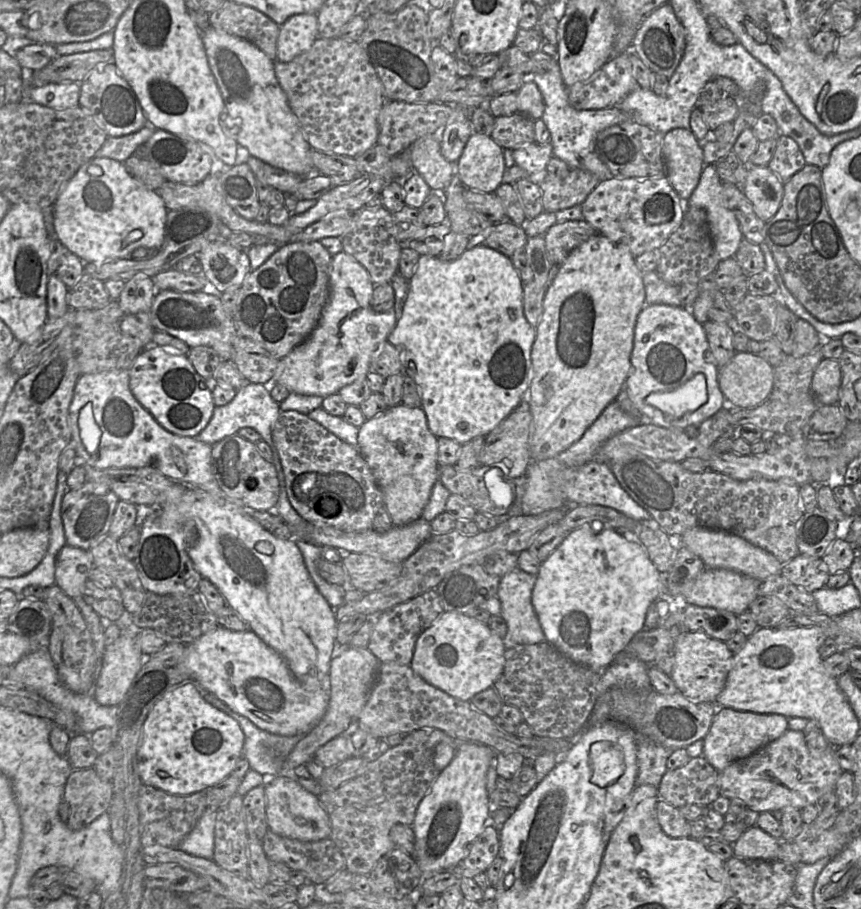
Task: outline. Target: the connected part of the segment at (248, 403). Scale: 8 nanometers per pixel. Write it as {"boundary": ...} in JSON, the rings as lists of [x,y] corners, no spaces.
{"boundary":[[[248,383],[237,391],[236,395],[229,403],[223,406],[215,406],[210,421],[194,438],[213,446],[224,437],[237,434],[238,430],[241,428],[250,427],[255,429],[270,446],[273,458],[279,458],[278,451],[272,441],[271,432],[280,411],[279,403],[271,397],[268,385]]]}

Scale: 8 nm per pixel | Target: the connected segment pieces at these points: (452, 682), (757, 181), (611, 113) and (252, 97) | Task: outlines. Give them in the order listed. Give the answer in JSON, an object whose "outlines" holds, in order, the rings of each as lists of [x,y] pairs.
{"outlines":[[[[444,611],[418,638],[411,669],[426,682],[463,701],[492,688],[505,666],[503,639],[488,624],[469,615]]],[[[746,166],[742,190],[758,217],[768,222],[779,210],[784,183],[768,166]]],[[[559,63],[544,74],[526,77],[538,86],[543,96],[545,110],[541,120],[550,131],[553,155],[566,162],[570,168],[579,168],[591,172],[600,181],[612,179],[614,175],[595,151],[596,138],[604,129],[628,121],[629,117],[617,107],[594,110],[573,108],[568,98],[569,87],[563,81]]],[[[212,26],[202,32],[202,40],[211,72],[225,103],[225,110],[232,118],[241,119],[237,143],[247,148],[251,156],[273,167],[300,176],[314,174],[311,147],[277,80],[274,61],[251,42],[218,31]]]]}

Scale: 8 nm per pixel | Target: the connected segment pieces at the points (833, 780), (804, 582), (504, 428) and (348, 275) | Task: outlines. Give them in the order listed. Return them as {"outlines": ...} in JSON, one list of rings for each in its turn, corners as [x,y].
{"outlines":[[[[787,730],[776,740],[752,755],[732,762],[720,773],[720,795],[741,799],[757,812],[782,810],[791,806],[800,810],[815,804],[827,792],[835,791],[844,770],[840,767],[835,746],[829,746],[820,757],[813,757],[802,731]]],[[[800,554],[782,566],[780,575],[808,593],[824,587],[830,577],[827,565],[822,558]]],[[[527,400],[514,409],[493,431],[485,437],[485,444],[480,454],[481,466],[496,466],[504,476],[517,479],[526,475],[531,464],[530,436],[532,428],[532,414]]],[[[344,251],[339,252],[332,256],[330,264],[329,283],[330,283],[329,298],[322,310],[317,326],[315,327],[311,335],[303,343],[295,347],[291,352],[289,352],[288,355],[286,355],[278,362],[278,366],[274,373],[272,382],[279,383],[285,386],[289,390],[289,392],[301,395],[315,395],[315,396],[326,397],[338,393],[342,387],[353,383],[359,377],[366,377],[366,375],[371,371],[370,369],[372,361],[378,357],[379,353],[383,348],[383,345],[388,341],[387,339],[389,335],[396,326],[397,321],[394,309],[384,313],[377,313],[372,310],[370,306],[370,301],[372,298],[375,285],[372,283],[367,270],[353,256],[345,253]]]]}

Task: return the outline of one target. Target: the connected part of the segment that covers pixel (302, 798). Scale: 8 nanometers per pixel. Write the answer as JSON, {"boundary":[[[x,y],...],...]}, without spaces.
{"boundary":[[[285,775],[271,777],[265,785],[265,809],[268,828],[275,834],[301,841],[329,838],[329,817],[318,796],[304,789],[297,781]]]}

